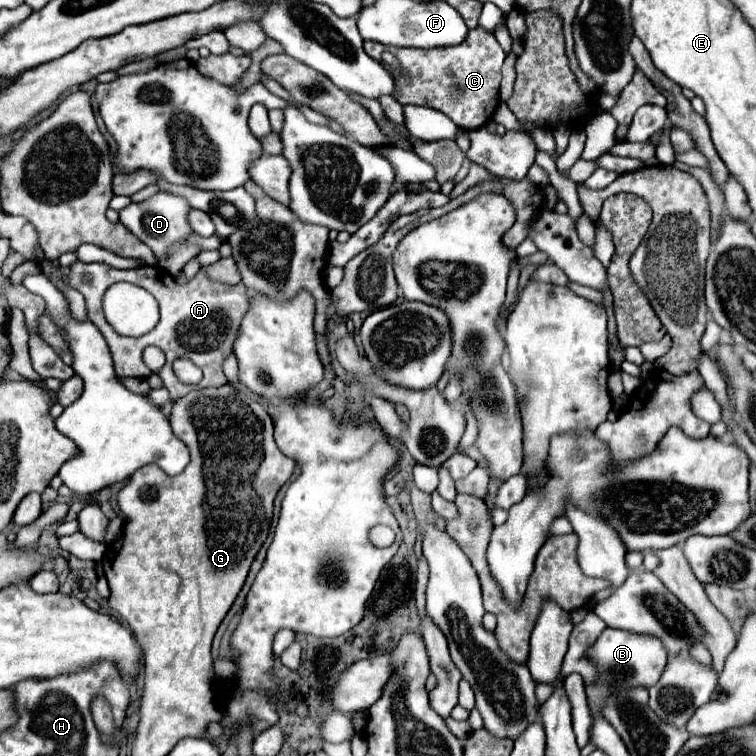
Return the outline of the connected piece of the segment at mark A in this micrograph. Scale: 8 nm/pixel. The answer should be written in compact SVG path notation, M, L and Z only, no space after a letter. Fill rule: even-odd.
M77 261L69 273L69 285L75 287L85 297L89 319L103 333L103 337L111 349L115 373L121 379L123 377L147 379L151 375L151 369L143 363L141 355L143 355L143 349L147 345L157 345L167 355L167 363L163 365L163 369L157 375L163 379L167 391L171 393L171 399L181 399L183 395L187 395L193 389L193 385L181 387L179 381L175 379L173 369L171 369L171 363L175 357L189 357L195 365L199 365L203 369L203 379L195 385L195 389L219 387L219 385L227 383L221 365L227 359L227 355L233 353L233 343L239 335L239 323L249 307L247 287L243 283L239 283L239 285L215 283L215 281L207 279L205 267L201 267L199 273L191 281L177 283L177 281L173 281L173 277L165 269L157 269L151 265L141 265L141 267L135 267L129 271L119 271L107 263ZM85 277L89 277L89 283L85 283ZM119 281L139 285L139 287L147 289L159 301L161 321L157 323L157 327L151 333L133 339L133 337L123 337L123 335L111 331L111 325L105 321L105 315L103 315L103 293L107 291L107 287L111 287L111 283L119 283Z

